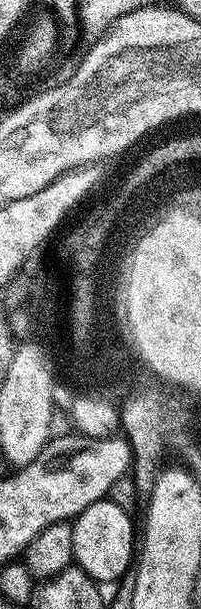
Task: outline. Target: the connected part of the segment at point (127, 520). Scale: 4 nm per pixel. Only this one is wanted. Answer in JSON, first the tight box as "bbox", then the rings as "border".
{"bbox":[72,500,138,583],"border":[[[105,500],[90,504],[90,508],[86,508],[72,522],[72,557],[75,565],[82,567],[96,583],[116,582],[127,570],[129,573],[133,569],[134,543],[138,534],[132,531],[132,517],[129,511],[118,508],[118,504]]]}

